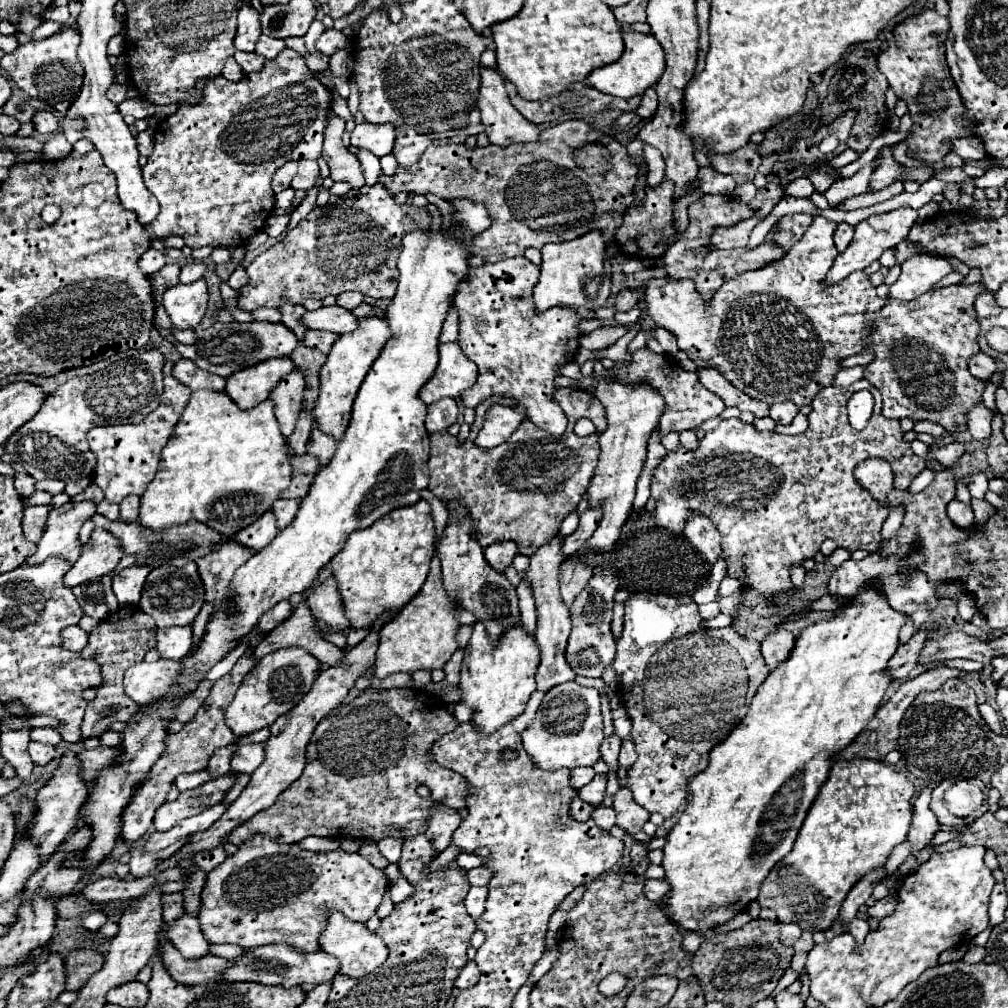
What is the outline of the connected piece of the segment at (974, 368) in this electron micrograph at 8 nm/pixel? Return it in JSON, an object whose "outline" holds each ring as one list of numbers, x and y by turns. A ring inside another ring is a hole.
{"outline":[[975,354,975,358,971,358,969,362,969,370,975,378,979,378,981,382,989,382,991,376,997,372,997,364,987,356,987,354]]}

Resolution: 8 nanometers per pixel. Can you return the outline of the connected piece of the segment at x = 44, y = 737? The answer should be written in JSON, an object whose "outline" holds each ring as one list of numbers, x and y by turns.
{"outline":[[33,728,31,730,31,740,45,742,45,744,59,744,61,736,55,728]]}

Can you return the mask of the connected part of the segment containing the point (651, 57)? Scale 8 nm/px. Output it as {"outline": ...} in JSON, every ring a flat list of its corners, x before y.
{"outline":[[625,32,623,40,625,40,623,56,617,62,613,62,611,66,603,66,603,68,595,70,587,78,587,82,603,94,619,96,619,98,633,98,633,96,641,96,663,74,663,48,655,42,655,38,651,34,647,36,647,34,639,34,639,32]]}

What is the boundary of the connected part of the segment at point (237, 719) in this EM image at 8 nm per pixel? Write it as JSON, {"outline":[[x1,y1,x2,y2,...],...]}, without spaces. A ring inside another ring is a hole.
{"outline":[[283,648,263,656,253,670,243,678,233,702,225,710,225,722,235,736,251,734,265,726,271,726,279,716,287,714,301,698,311,690,315,678,321,672,321,662,303,648]]}

